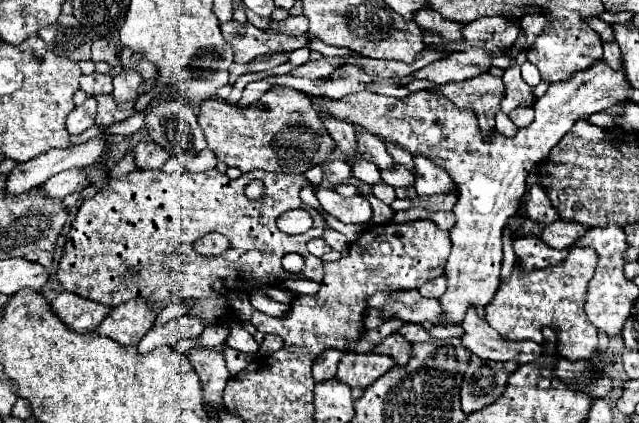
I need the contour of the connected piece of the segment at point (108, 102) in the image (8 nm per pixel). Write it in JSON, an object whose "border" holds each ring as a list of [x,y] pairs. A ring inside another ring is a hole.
{"border":[[[97,95],[97,123],[103,123],[103,125],[109,125],[109,123],[115,123],[115,121],[123,121],[127,117],[131,117],[135,111],[133,111],[133,103],[125,103],[121,107],[117,107],[113,95]]]}

